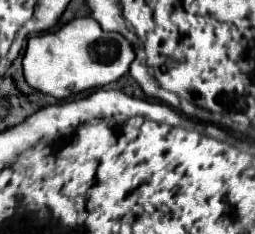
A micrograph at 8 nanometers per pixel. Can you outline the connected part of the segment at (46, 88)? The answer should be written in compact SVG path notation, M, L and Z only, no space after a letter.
M76 17L58 31L48 31L28 39L22 59L26 83L54 99L68 99L88 89L100 89L128 73L134 61L130 43L118 33L106 33L92 17Z

